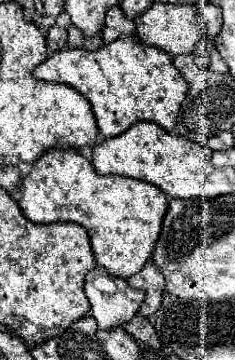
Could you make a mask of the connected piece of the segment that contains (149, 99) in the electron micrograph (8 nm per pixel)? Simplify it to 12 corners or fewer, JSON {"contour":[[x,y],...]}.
{"contour":[[121,35],[61,49],[33,77],[77,89],[97,127],[171,133],[187,95],[171,57]]}

